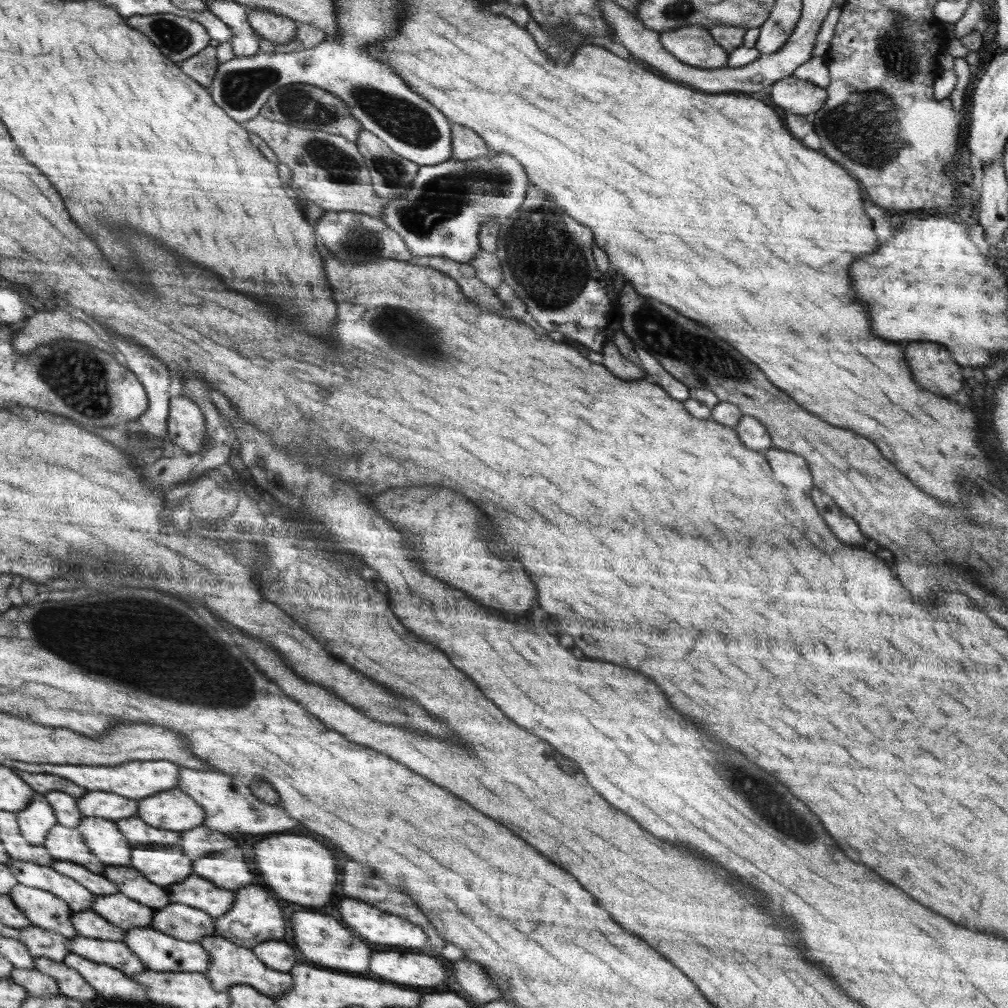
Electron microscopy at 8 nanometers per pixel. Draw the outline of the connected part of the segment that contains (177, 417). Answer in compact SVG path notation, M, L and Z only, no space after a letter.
M171 397L167 419L168 442L187 453L198 452L207 439L207 423L202 409L190 397Z

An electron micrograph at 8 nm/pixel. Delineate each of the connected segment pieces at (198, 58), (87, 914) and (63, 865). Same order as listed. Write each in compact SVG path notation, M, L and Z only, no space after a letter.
M208 46L206 50L200 51L198 55L186 59L178 65L187 73L187 76L198 81L204 88L209 89L219 68L217 47Z
M92 909L75 912L71 916L71 923L77 932L96 940L115 940L122 941L126 930L119 925L112 924L106 917L100 916L99 913Z
M56 859L55 862L51 864L51 867L56 869L56 872L79 881L80 884L84 885L84 888L91 889L96 896L106 896L118 893L116 884L110 882L107 878L104 878L102 874L94 874L79 864L67 860Z

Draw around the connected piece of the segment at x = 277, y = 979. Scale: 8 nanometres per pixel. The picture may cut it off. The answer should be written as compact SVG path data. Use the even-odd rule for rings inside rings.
M216 934L205 936L203 939L198 939L197 942L203 945L203 948L211 956L211 963L203 975L211 981L214 989L226 991L228 987L247 984L252 988L259 989L266 996L275 997L289 991L294 984L294 977L290 972L280 972L280 969L268 968L268 965L265 965L250 948L232 944L232 941Z

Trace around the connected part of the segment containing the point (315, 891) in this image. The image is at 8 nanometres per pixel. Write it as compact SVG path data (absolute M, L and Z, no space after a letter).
M282 834L282 836L272 836L268 840L262 840L252 846L252 865L257 873L257 883L269 888L284 901L296 902L302 906L324 906L334 896L334 886L336 886L336 876L338 876L334 852L310 836Z

